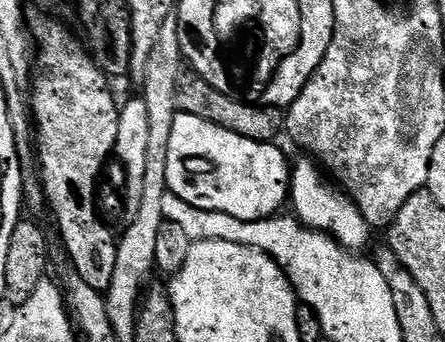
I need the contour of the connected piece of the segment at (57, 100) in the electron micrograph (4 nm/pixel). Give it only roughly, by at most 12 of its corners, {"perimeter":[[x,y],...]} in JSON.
{"perimeter":[[34,25],[31,116],[72,271],[106,293],[97,213],[119,101],[86,45]]}

